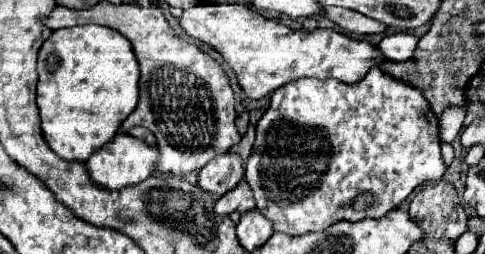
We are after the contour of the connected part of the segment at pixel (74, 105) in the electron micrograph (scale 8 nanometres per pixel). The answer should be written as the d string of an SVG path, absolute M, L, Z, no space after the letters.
M78 25L54 31L38 51L38 75L40 81L36 89L36 105L40 109L42 133L50 149L66 161L86 163L92 153L116 137L122 121L136 109L138 103L140 69L132 43L110 27Z

